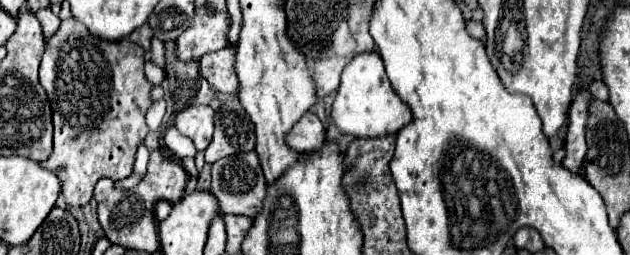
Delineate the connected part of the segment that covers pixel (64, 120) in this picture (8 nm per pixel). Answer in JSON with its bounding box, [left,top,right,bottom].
[39,17,151,207]

